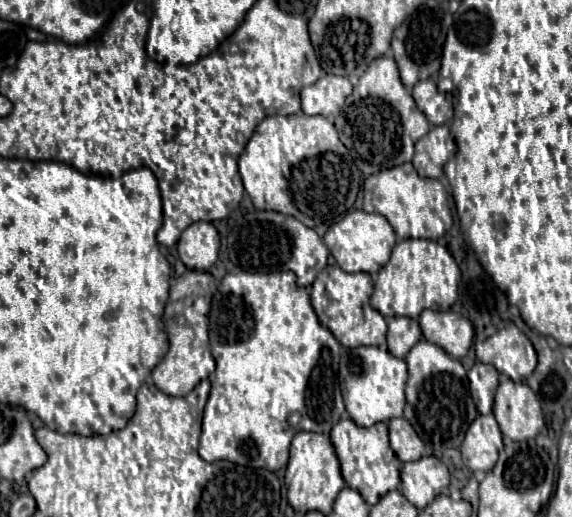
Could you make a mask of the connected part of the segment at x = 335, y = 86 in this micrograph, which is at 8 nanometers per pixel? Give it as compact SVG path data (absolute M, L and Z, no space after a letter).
M326 74L314 84L302 88L302 112L304 114L320 114L320 116L336 116L342 110L346 96L350 96L352 84L346 76Z

